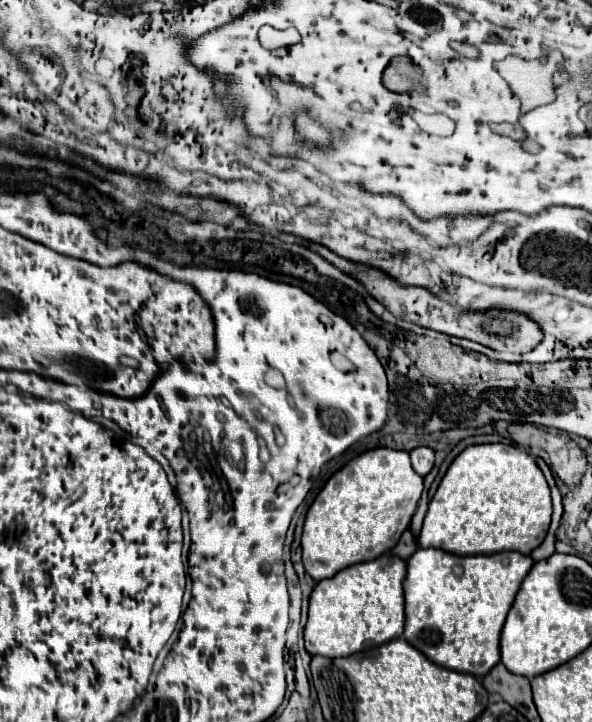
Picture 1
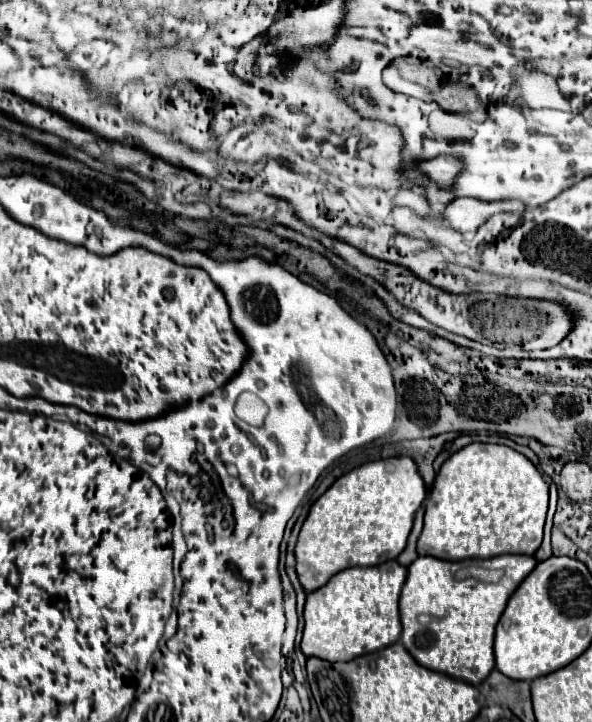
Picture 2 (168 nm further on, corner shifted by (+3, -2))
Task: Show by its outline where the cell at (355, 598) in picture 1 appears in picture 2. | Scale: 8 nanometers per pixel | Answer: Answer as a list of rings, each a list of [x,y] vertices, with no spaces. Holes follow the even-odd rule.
[[[387,561],[375,567],[351,567],[345,569],[323,585],[321,589],[307,595],[305,603],[305,629],[301,639],[301,651],[305,657],[319,657],[331,663],[351,661],[359,655],[373,653],[387,645],[393,645],[401,637],[401,621],[399,621],[399,593],[407,577],[407,567],[397,561]]]

